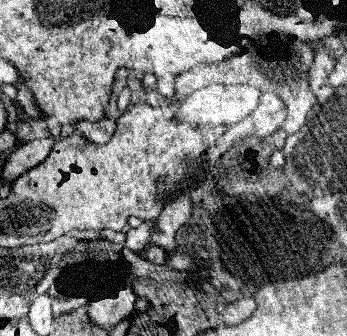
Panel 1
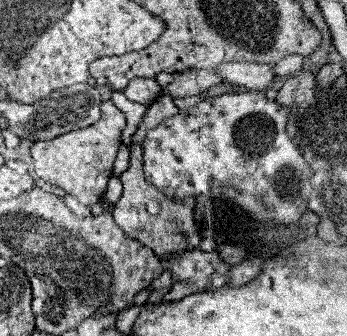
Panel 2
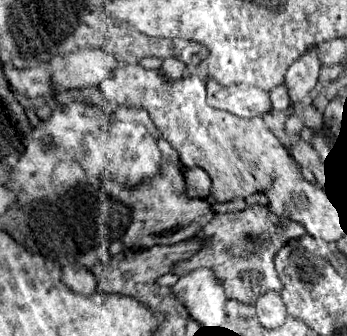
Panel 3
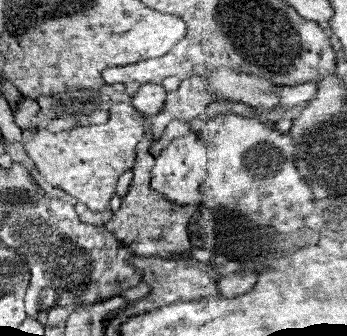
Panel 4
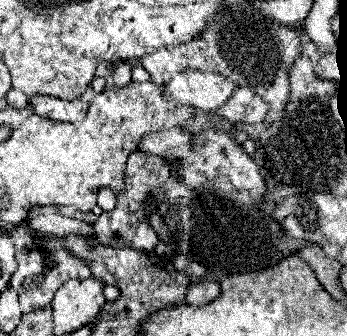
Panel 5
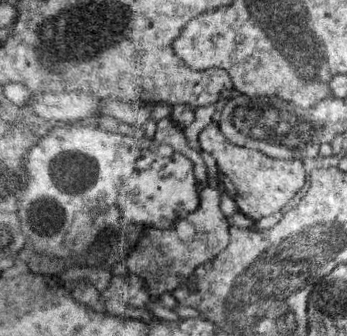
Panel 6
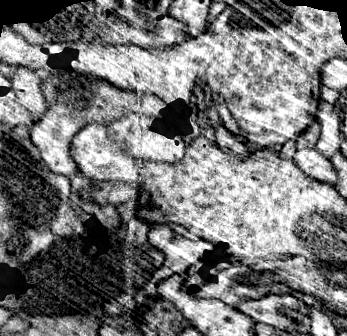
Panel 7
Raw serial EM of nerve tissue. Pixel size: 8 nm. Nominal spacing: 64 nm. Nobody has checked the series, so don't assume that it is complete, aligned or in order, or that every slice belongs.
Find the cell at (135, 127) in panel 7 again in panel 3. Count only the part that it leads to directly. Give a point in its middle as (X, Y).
(83, 70)

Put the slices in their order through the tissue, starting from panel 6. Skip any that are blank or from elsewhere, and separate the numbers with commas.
6, 2, 4, 3, 5, 1, 7

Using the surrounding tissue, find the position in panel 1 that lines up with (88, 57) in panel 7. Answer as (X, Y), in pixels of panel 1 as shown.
(261, 32)

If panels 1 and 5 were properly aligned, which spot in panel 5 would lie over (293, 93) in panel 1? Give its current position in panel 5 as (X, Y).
(268, 91)

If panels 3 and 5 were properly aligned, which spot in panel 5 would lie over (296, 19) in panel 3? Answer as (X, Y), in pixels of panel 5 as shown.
(0, 22)

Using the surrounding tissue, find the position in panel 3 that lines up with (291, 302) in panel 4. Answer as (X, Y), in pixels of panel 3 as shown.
(25, 302)

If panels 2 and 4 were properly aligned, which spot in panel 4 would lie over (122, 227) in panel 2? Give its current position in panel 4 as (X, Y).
(113, 233)

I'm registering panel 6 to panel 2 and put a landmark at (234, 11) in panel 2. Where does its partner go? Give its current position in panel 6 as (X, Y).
(83, 27)

